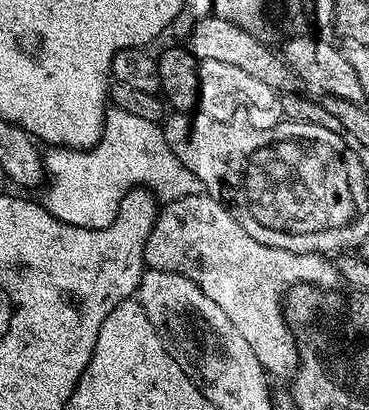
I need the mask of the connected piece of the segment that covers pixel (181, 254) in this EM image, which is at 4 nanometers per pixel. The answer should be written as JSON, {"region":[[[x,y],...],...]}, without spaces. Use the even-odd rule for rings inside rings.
{"region":[[[185,193],[180,197],[182,199],[173,199],[166,207],[164,204],[158,210],[155,225],[145,242],[146,268],[179,273],[195,281],[195,285],[203,289],[203,293],[207,293],[207,297],[211,297],[211,301],[215,301],[215,305],[223,309],[223,313],[227,313],[231,325],[239,329],[239,334],[247,340],[247,345],[251,345],[251,353],[259,357],[259,365],[263,365],[263,369],[270,376],[289,374],[292,376],[293,366],[296,368],[299,363],[299,350],[297,351],[297,343],[293,340],[295,332],[285,320],[283,306],[285,292],[297,283],[309,283],[312,287],[322,289],[335,286],[339,283],[336,266],[330,260],[328,263],[325,260],[328,258],[321,253],[295,253],[255,241],[255,237],[251,237],[247,229],[239,225],[232,212],[209,195]]]}

